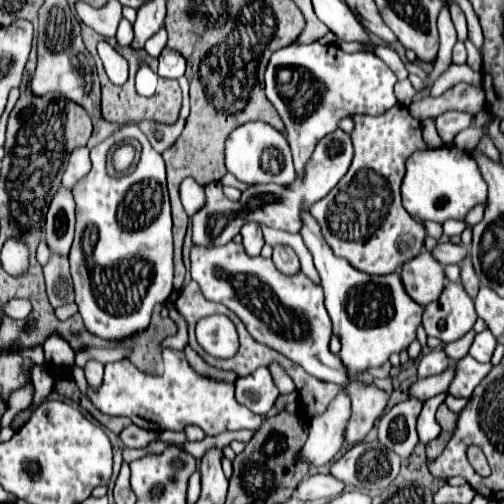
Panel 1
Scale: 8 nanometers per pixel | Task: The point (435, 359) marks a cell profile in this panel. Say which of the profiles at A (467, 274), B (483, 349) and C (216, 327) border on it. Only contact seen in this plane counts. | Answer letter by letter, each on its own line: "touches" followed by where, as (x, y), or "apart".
A: apart
B: apart
C: apart

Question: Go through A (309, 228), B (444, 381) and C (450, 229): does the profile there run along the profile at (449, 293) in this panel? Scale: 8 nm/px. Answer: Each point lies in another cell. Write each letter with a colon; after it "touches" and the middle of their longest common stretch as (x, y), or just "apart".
A: touches (422, 315)
B: apart
C: apart

